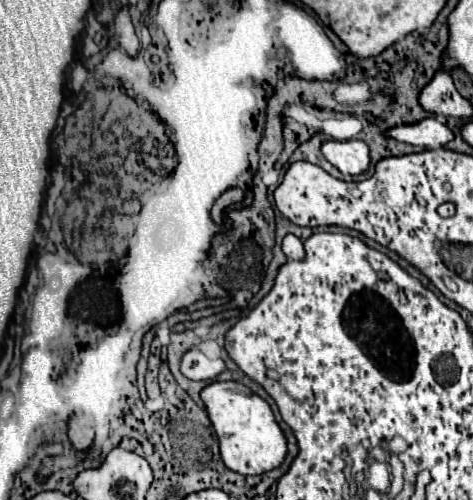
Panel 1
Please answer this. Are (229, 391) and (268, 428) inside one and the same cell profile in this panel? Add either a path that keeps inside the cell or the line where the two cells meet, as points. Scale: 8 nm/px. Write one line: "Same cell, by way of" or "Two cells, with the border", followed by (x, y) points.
Same cell, by way of (252, 405)

